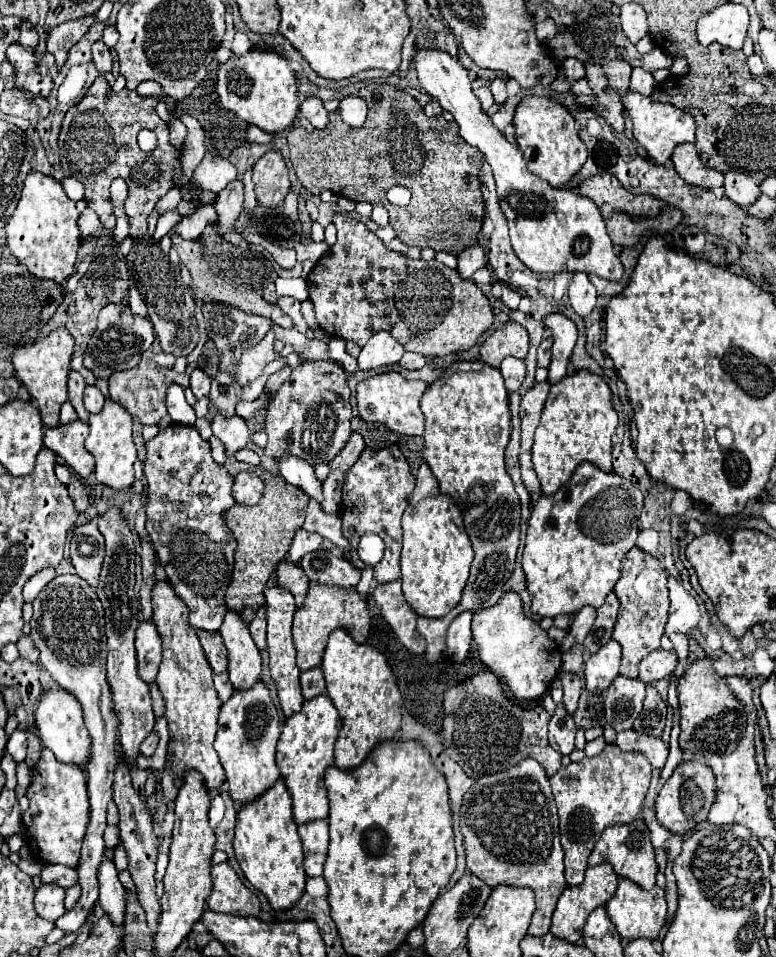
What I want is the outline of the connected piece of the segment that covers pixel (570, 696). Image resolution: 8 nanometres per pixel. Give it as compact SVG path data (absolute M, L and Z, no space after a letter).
M564 672L562 676L562 690L564 690L564 706L570 714L574 714L576 710L576 704L578 704L578 696L580 696L580 690L582 690L582 680L576 676L576 674L570 674L570 672Z

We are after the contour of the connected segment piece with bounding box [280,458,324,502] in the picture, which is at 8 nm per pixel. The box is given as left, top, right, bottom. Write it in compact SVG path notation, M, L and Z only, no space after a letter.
M282 458L280 476L288 484L292 484L296 488L302 488L302 492L308 494L310 498L322 502L322 498L324 498L322 482L316 478L314 468L306 462L302 462L302 458Z

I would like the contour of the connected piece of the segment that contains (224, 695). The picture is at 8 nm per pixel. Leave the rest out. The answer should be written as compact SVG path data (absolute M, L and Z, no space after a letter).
M216 674L214 676L214 684L216 684L216 692L218 692L218 700L220 704L224 704L230 696L232 696L232 686L230 686L230 680L228 680L228 674Z

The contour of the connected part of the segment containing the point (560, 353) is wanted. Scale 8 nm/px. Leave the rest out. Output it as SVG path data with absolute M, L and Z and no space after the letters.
M550 314L544 320L546 328L552 330L554 346L552 346L552 362L548 366L548 384L556 384L566 376L566 364L570 360L572 348L576 344L576 326L562 314Z

